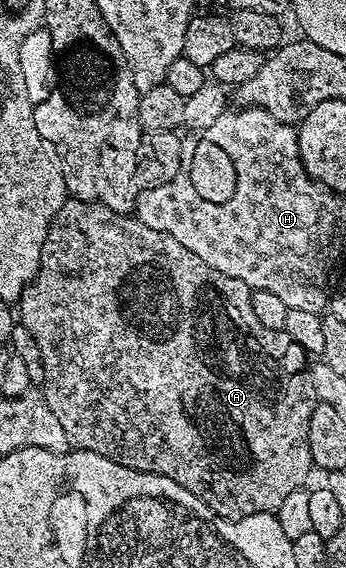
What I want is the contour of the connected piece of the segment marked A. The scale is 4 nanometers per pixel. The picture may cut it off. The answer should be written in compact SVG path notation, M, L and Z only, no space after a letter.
M66 199L50 223L34 281L26 287L16 308L20 313L20 323L29 330L32 338L36 338L40 358L44 358L40 391L48 406L52 406L52 414L56 414L60 426L64 426L64 434L68 434L71 445L83 452L100 454L137 472L172 478L172 482L196 494L196 498L203 500L215 516L223 516L225 520L239 520L261 512L277 513L277 508L312 473L314 459L308 446L308 422L312 422L316 401L307 371L308 353L292 342L285 330L277 332L268 330L268 326L260 326L252 310L251 291L248 285L240 282L240 278L232 278L208 266L204 258L192 254L188 246L180 246L176 238L160 230L152 230L152 226L144 226L137 215L108 210L108 206L87 200Z

